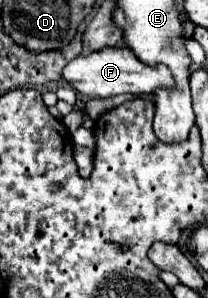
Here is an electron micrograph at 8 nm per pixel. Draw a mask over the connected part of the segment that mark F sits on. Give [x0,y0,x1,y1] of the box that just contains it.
[63,47,175,99]

